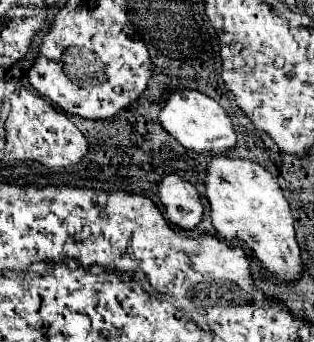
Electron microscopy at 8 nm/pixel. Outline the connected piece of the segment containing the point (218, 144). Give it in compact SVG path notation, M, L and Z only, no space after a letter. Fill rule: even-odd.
M180 90L170 94L162 112L160 112L162 126L188 150L192 152L210 152L210 154L226 154L236 148L238 134L232 126L228 112L210 96L196 92L196 90Z

